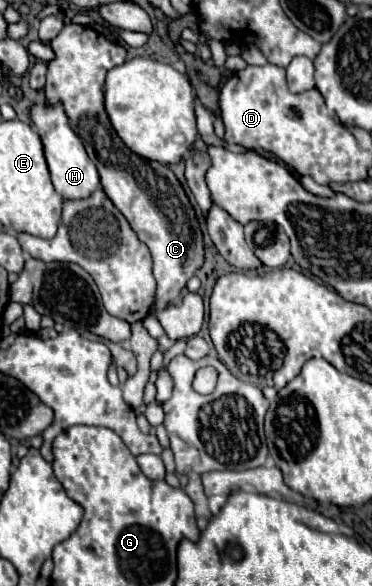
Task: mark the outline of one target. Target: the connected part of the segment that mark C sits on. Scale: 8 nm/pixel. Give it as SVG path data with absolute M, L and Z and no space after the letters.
M66 24L50 46L56 60L48 64L46 98L48 102L64 104L72 130L80 136L90 160L98 168L104 192L152 252L154 278L158 282L156 304L150 312L154 316L156 310L162 310L166 304L172 304L182 296L186 282L204 264L204 236L196 212L174 172L166 164L146 162L132 154L106 116L104 78L110 68L120 66L126 60L126 50L120 44L106 40L100 32L80 24Z

